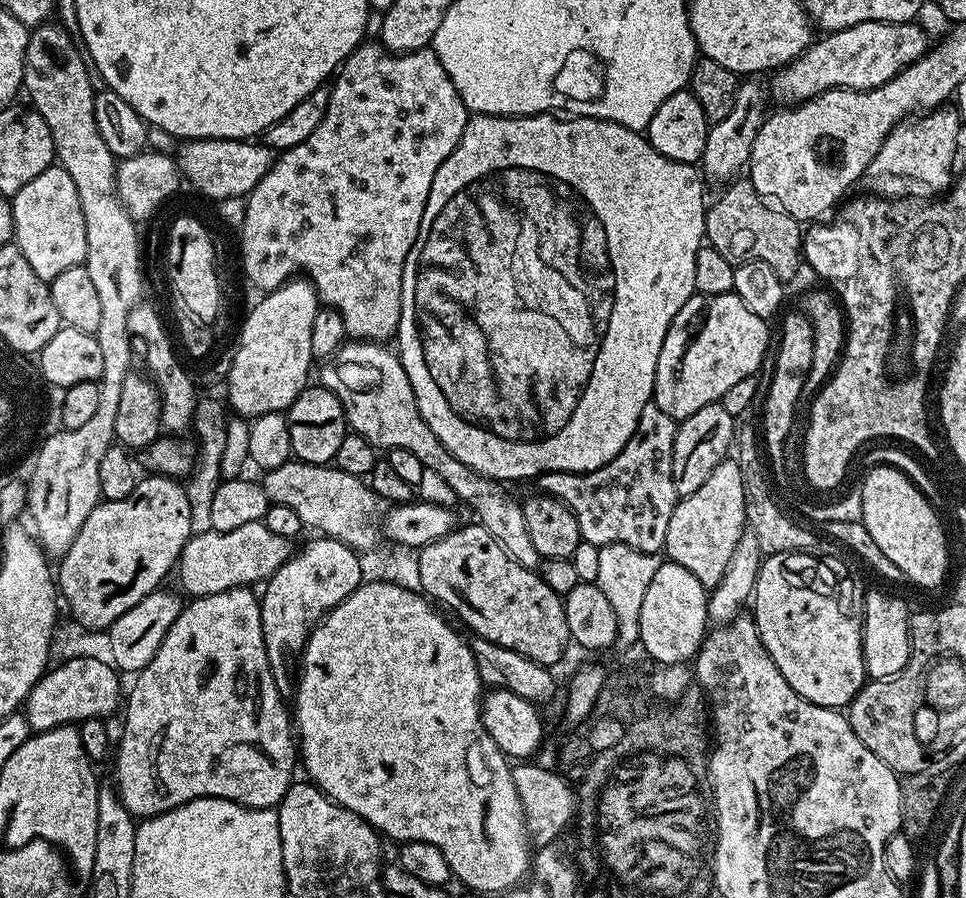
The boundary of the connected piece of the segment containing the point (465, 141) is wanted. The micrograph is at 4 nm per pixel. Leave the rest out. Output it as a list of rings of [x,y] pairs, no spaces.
[[[556,114],[543,116],[478,116],[473,115],[468,121],[466,130],[446,162],[438,166],[434,174],[434,182],[430,186],[430,198],[426,198],[426,210],[422,214],[422,226],[418,230],[418,238],[406,258],[406,266],[402,274],[402,314],[400,325],[396,331],[395,343],[400,343],[398,355],[406,374],[410,378],[410,386],[414,390],[414,398],[418,402],[420,416],[434,430],[438,442],[458,462],[462,462],[470,470],[474,470],[480,476],[489,476],[491,480],[508,482],[507,480],[524,480],[527,476],[539,478],[546,472],[593,472],[606,462],[610,462],[630,442],[638,422],[642,418],[642,410],[652,400],[654,390],[654,378],[658,370],[658,354],[662,354],[662,342],[666,342],[666,334],[682,306],[696,292],[694,286],[694,258],[698,258],[698,250],[706,240],[704,231],[704,217],[706,215],[706,199],[704,200],[705,177],[696,164],[683,164],[677,160],[666,158],[654,150],[654,146],[648,141],[647,135],[630,130],[618,122],[599,120],[589,116],[575,118],[561,118]]]

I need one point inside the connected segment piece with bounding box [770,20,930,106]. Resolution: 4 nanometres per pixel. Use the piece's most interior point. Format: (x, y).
(867, 55)

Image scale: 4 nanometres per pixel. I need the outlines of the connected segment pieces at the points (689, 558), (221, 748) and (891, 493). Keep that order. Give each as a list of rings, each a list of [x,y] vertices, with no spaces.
[[[725,458],[714,470],[710,470],[710,478],[694,490],[694,494],[679,497],[674,506],[674,514],[670,514],[670,526],[666,529],[666,542],[663,551],[668,552],[667,559],[678,566],[686,566],[698,582],[706,589],[713,589],[722,582],[726,574],[726,566],[730,566],[730,558],[734,555],[734,546],[738,546],[738,538],[746,531],[746,506],[742,490],[742,470],[735,458]]]
[[[249,587],[243,588],[231,588],[228,591],[222,591],[220,594],[195,597],[192,601],[189,601],[184,607],[178,618],[174,620],[174,624],[170,626],[170,630],[166,630],[166,636],[162,638],[161,646],[158,647],[157,653],[154,654],[154,658],[150,659],[150,662],[140,672],[135,673],[134,679],[136,680],[132,684],[132,689],[127,689],[126,703],[123,705],[122,713],[124,712],[124,729],[121,730],[120,736],[118,732],[118,743],[114,748],[114,760],[116,756],[116,784],[114,783],[114,791],[117,796],[120,797],[121,802],[126,806],[126,810],[134,818],[151,818],[154,816],[160,816],[163,812],[169,812],[174,810],[178,806],[182,806],[186,802],[191,800],[197,800],[203,796],[213,796],[214,798],[222,798],[223,800],[229,800],[235,804],[241,804],[247,808],[276,808],[279,805],[280,800],[286,794],[288,787],[294,783],[294,776],[292,771],[298,768],[298,744],[294,739],[294,724],[290,719],[290,712],[284,709],[284,700],[280,697],[281,685],[274,678],[272,673],[272,662],[270,658],[266,658],[266,642],[264,641],[264,635],[262,634],[262,622],[261,622],[261,610],[259,597]]]
[[[883,466],[866,474],[859,485],[862,494],[861,521],[870,530],[870,538],[898,570],[902,570],[907,583],[917,584],[920,588],[936,588],[944,580],[948,572],[948,540],[944,537],[944,528],[940,525],[941,513],[899,469],[893,466]]]

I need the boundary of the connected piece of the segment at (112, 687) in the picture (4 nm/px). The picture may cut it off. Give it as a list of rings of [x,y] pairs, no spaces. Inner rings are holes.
[[[74,657],[65,659],[54,668],[45,671],[22,705],[22,715],[28,719],[29,729],[33,733],[60,728],[63,724],[78,726],[83,720],[108,718],[116,707],[116,711],[121,707],[122,676],[113,665],[98,662],[95,658]]]

